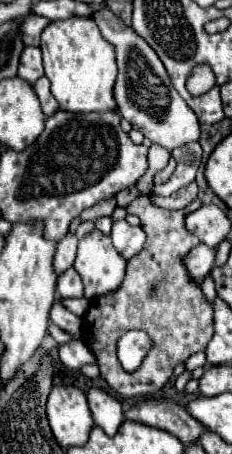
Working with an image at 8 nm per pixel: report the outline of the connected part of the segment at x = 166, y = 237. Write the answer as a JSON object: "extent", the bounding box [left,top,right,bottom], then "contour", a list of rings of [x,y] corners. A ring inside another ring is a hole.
{"extent":[82,196,212,398],"contour":[[[140,196],[128,206],[128,214],[136,214],[140,218],[142,230],[146,232],[146,244],[144,244],[142,252],[138,252],[138,256],[128,260],[122,288],[118,288],[118,292],[108,292],[106,296],[98,296],[98,300],[92,300],[88,312],[82,320],[82,340],[86,340],[88,348],[94,352],[96,362],[100,366],[100,376],[122,398],[134,398],[134,396],[158,392],[172,378],[172,370],[176,364],[186,362],[192,354],[206,350],[206,344],[212,334],[212,304],[202,294],[198,282],[194,278],[190,278],[190,274],[186,272],[186,266],[182,262],[184,256],[200,244],[200,240],[196,236],[192,236],[188,230],[184,230],[184,212],[158,208],[150,202],[148,196]],[[132,328],[142,330],[150,336],[152,350],[144,358],[142,366],[134,374],[128,374],[120,368],[120,362],[116,358],[116,340]]]}

